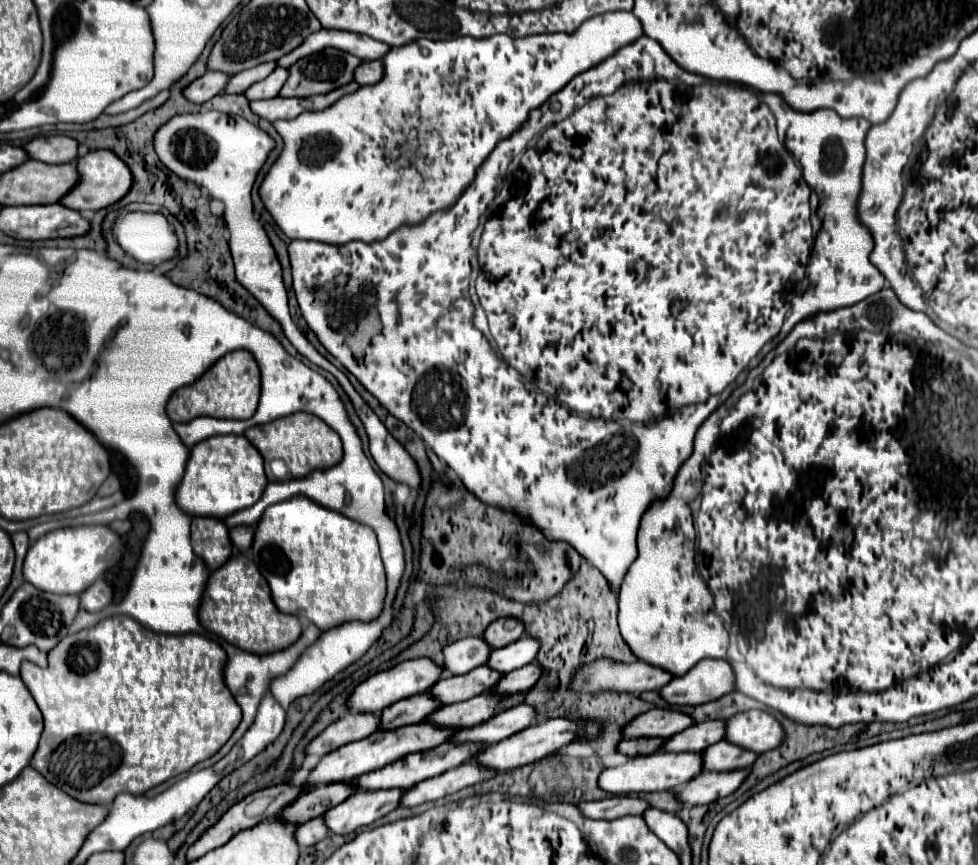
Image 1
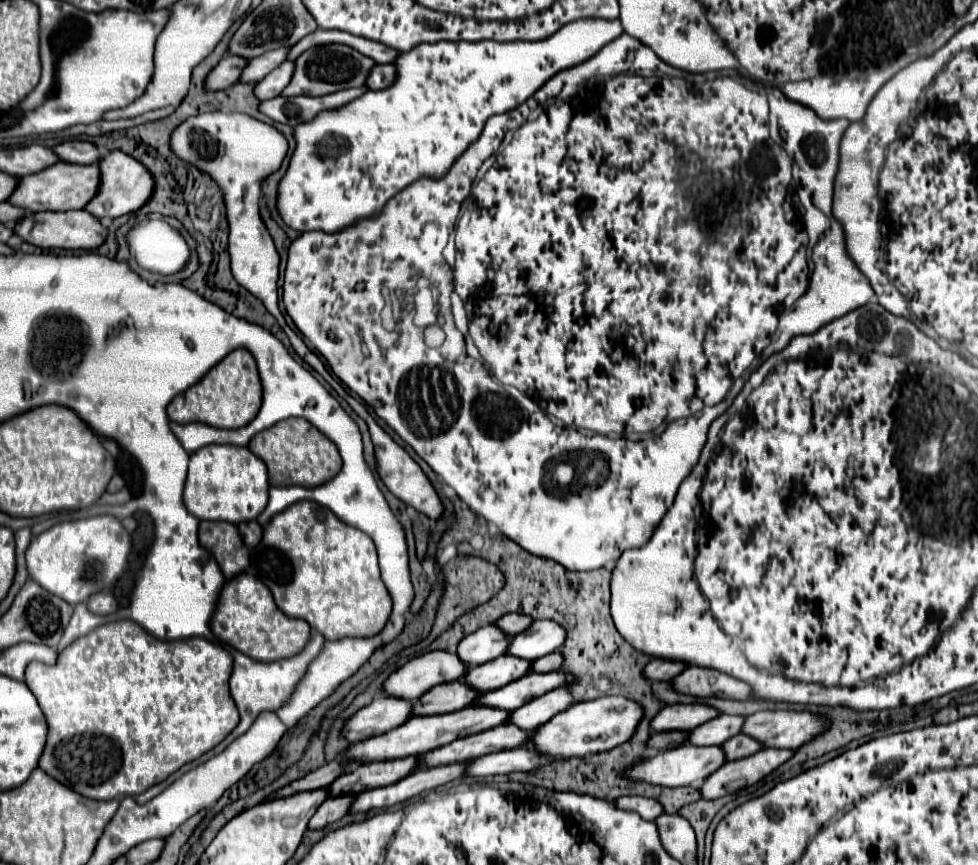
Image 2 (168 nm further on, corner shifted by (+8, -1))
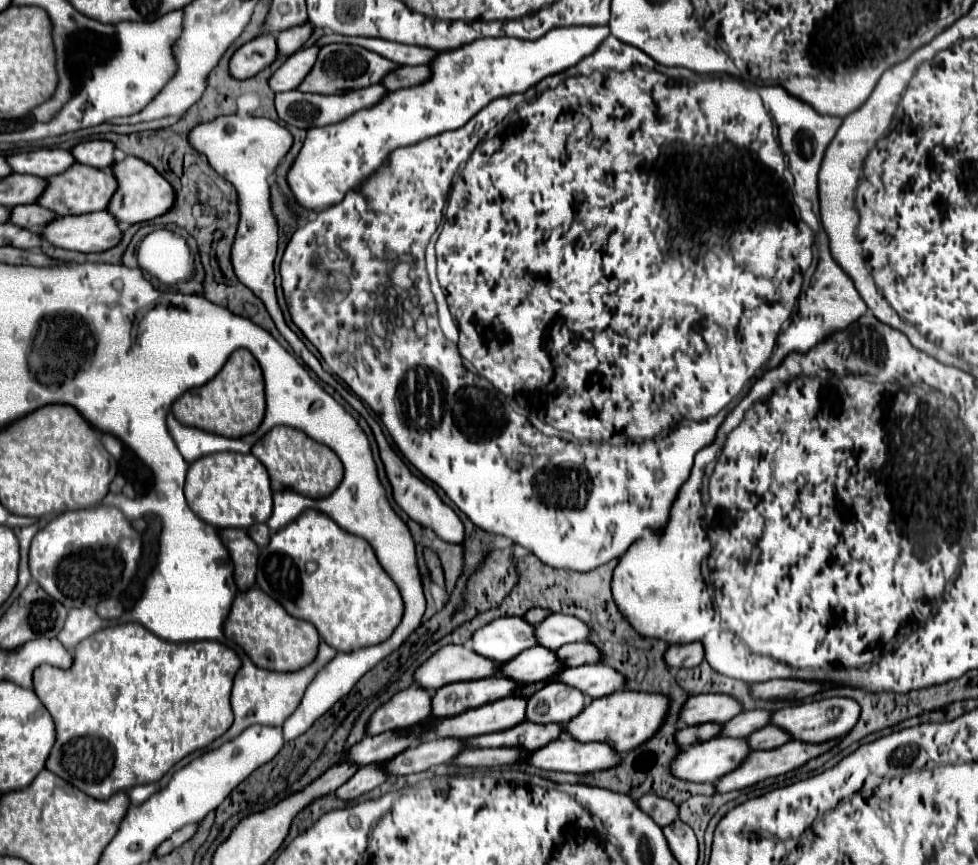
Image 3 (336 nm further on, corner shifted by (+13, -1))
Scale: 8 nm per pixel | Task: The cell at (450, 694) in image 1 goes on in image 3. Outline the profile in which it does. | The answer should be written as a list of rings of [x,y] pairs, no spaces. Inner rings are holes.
[[[541,646],[527,648],[525,652],[517,654],[515,658],[511,658],[509,662],[503,662],[499,666],[501,676],[505,676],[509,680],[515,680],[517,684],[547,680],[553,674],[557,674],[559,670],[563,670],[563,666],[557,664],[555,652],[545,650]]]

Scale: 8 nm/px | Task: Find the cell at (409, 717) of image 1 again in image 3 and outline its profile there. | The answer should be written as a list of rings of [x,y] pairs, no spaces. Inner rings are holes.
[[[491,676],[469,682],[453,682],[439,688],[431,698],[431,714],[437,718],[457,716],[465,710],[483,706],[487,702],[507,698],[517,690],[517,682],[503,676]]]

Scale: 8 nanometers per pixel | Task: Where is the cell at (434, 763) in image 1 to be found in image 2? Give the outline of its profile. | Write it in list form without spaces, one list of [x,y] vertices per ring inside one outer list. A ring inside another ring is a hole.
[[[506,722],[502,726],[490,728],[486,732],[460,738],[446,746],[440,746],[428,754],[420,756],[422,766],[438,766],[438,764],[452,764],[452,762],[466,762],[474,760],[492,752],[520,748],[530,742],[530,734],[518,730],[518,726]]]

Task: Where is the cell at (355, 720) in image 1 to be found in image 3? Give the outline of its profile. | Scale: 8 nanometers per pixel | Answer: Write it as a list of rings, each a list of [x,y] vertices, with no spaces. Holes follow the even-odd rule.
[[[409,686],[397,692],[391,700],[387,700],[371,714],[365,728],[367,736],[407,730],[415,726],[423,718],[431,716],[429,700],[431,700],[431,694],[419,686]]]

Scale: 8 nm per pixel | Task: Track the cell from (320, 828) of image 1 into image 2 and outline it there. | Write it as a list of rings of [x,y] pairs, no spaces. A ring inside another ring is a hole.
[[[348,794],[348,796],[340,796],[340,798],[328,798],[320,808],[318,812],[310,818],[310,824],[308,828],[310,830],[320,830],[324,826],[328,826],[330,822],[336,822],[340,820],[344,814],[348,814],[352,802],[354,802],[354,796],[358,794]]]

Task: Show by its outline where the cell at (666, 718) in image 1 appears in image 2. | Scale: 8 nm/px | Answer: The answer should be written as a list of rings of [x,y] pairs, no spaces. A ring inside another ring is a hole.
[[[674,704],[660,710],[660,714],[652,720],[652,730],[654,732],[666,732],[666,730],[690,732],[696,726],[716,716],[718,716],[718,710],[706,704]]]

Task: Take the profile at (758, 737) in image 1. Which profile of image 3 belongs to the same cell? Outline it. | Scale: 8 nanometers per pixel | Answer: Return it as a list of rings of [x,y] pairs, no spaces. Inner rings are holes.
[[[827,698],[827,700],[819,700],[819,702],[809,702],[809,704],[787,706],[787,708],[775,710],[771,714],[769,724],[785,730],[791,736],[791,740],[799,740],[799,742],[807,742],[807,744],[823,744],[829,740],[843,738],[857,722],[857,714],[859,714],[857,702],[853,702],[849,698]]]

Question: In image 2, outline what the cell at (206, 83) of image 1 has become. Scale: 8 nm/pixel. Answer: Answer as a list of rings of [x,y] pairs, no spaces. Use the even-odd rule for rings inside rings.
[[[228,54],[226,58],[222,58],[222,62],[212,70],[212,74],[208,74],[208,88],[210,90],[222,90],[222,88],[228,88],[228,86],[234,86],[238,80],[240,80],[240,74],[242,70],[246,68],[248,64],[248,58],[242,58],[242,56],[234,56],[234,54]]]

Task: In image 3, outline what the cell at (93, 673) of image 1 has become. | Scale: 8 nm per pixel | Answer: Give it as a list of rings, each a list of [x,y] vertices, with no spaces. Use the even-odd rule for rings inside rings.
[[[137,622],[117,624],[117,626],[109,626],[109,628],[103,628],[103,630],[95,632],[91,638],[83,640],[75,648],[71,668],[61,670],[61,668],[55,668],[55,666],[49,666],[49,664],[41,664],[33,672],[33,692],[39,696],[43,706],[49,710],[49,714],[51,714],[51,718],[55,722],[55,732],[57,732],[55,744],[51,748],[51,754],[47,758],[45,768],[51,770],[53,774],[57,774],[59,778],[63,778],[65,782],[69,782],[71,786],[79,788],[87,796],[95,798],[95,800],[107,800],[115,792],[131,790],[137,784],[149,784],[149,782],[161,780],[181,758],[185,758],[187,754],[191,754],[191,752],[195,752],[199,748],[205,748],[207,744],[211,744],[213,740],[217,740],[219,736],[223,736],[229,730],[229,726],[233,724],[233,710],[231,710],[231,704],[229,704],[229,694],[231,694],[233,676],[239,670],[239,666],[241,666],[239,656],[221,642],[201,640],[201,642],[173,644],[173,642],[157,638],[155,634],[151,634],[149,630],[145,630]]]

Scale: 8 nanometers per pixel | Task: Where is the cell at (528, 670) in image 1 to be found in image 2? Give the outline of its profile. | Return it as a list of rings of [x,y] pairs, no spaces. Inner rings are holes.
[[[554,652],[554,654],[548,654],[548,656],[542,656],[538,660],[532,662],[532,672],[554,672],[554,670],[560,670],[564,658],[560,652]]]

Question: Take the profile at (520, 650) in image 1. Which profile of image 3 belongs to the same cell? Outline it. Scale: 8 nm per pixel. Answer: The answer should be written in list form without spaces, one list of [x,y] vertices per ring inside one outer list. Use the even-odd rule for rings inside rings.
[[[549,614],[541,624],[535,626],[537,644],[553,652],[563,644],[583,642],[587,636],[589,628],[581,620],[565,614]]]

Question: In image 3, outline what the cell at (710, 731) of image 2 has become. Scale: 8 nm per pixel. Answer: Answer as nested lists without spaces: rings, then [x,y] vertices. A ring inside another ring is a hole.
[[[767,710],[739,712],[735,718],[731,718],[729,722],[725,722],[725,724],[721,726],[721,734],[719,734],[719,736],[745,738],[745,736],[749,736],[753,730],[759,730],[759,728],[767,726],[769,714],[771,714],[771,712],[767,712]]]

